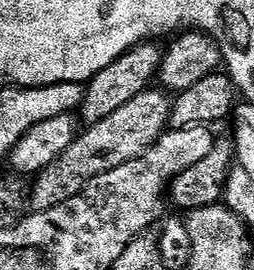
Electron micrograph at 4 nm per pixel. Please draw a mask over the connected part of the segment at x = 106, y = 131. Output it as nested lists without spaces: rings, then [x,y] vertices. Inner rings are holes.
[[[149,90],[138,94],[138,98],[126,102],[126,106],[119,108],[115,114],[110,114],[110,118],[102,118],[102,122],[87,125],[60,158],[36,173],[30,184],[31,211],[45,212],[54,206],[62,206],[62,202],[77,196],[85,184],[98,178],[98,174],[106,174],[114,170],[114,166],[132,162],[148,148],[154,147],[158,138],[169,131],[172,118],[169,93],[159,91]]]

